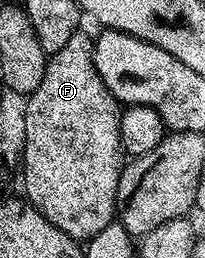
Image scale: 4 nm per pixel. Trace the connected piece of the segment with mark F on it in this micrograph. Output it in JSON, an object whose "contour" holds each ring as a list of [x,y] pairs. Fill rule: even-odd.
{"contour":[[[85,30],[71,34],[63,50],[52,53],[45,61],[43,82],[29,95],[26,106],[26,144],[23,157],[25,170],[24,199],[36,206],[63,234],[72,240],[87,242],[103,226],[114,223],[117,214],[117,183],[123,167],[123,149],[119,122],[119,101],[110,94],[93,62],[94,37]]]}

